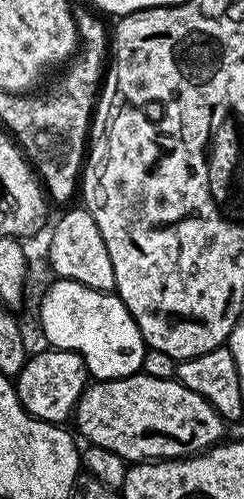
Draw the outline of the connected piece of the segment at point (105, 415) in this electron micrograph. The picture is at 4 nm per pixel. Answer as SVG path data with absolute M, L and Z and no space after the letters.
M139 372L128 378L93 381L78 400L74 423L80 429L79 437L85 443L106 448L122 456L129 464L153 460L179 460L205 453L221 441L224 434L225 419L209 402L202 400L198 392L190 392L176 378L155 378Z

